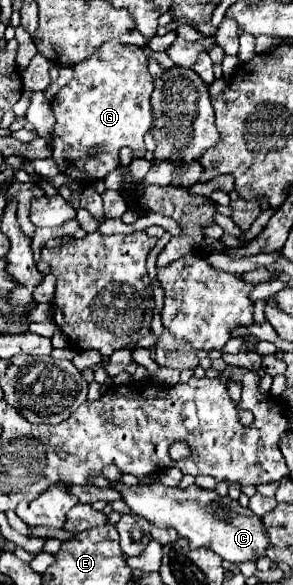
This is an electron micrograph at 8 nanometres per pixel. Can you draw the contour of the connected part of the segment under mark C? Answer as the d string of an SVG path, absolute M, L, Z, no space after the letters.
M115 483L115 489L123 493L123 501L141 517L155 523L157 527L175 527L177 533L191 541L195 547L207 547L219 553L223 559L231 563L251 561L257 563L265 557L269 547L269 533L263 527L261 517L257 517L249 507L241 507L239 501L227 497L219 497L217 491L201 489L191 485L187 489L165 487L163 483L153 485L135 485L127 487L123 483Z

